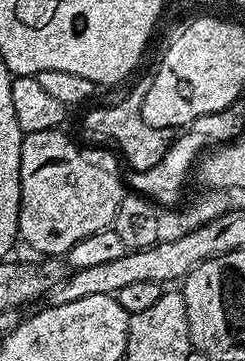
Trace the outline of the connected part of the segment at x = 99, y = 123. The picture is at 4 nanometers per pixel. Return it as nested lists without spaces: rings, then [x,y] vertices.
[[[144,75],[126,93],[123,101],[118,101],[115,105],[106,105],[103,109],[94,109],[82,121],[82,129],[86,132],[86,137],[90,141],[95,141],[98,145],[111,145],[114,149],[122,152],[124,160],[130,164],[133,171],[148,171],[148,167],[156,167],[164,155],[168,155],[168,147],[180,135],[178,129],[172,127],[148,127],[142,118],[142,104],[144,95],[148,95],[150,77]]]

